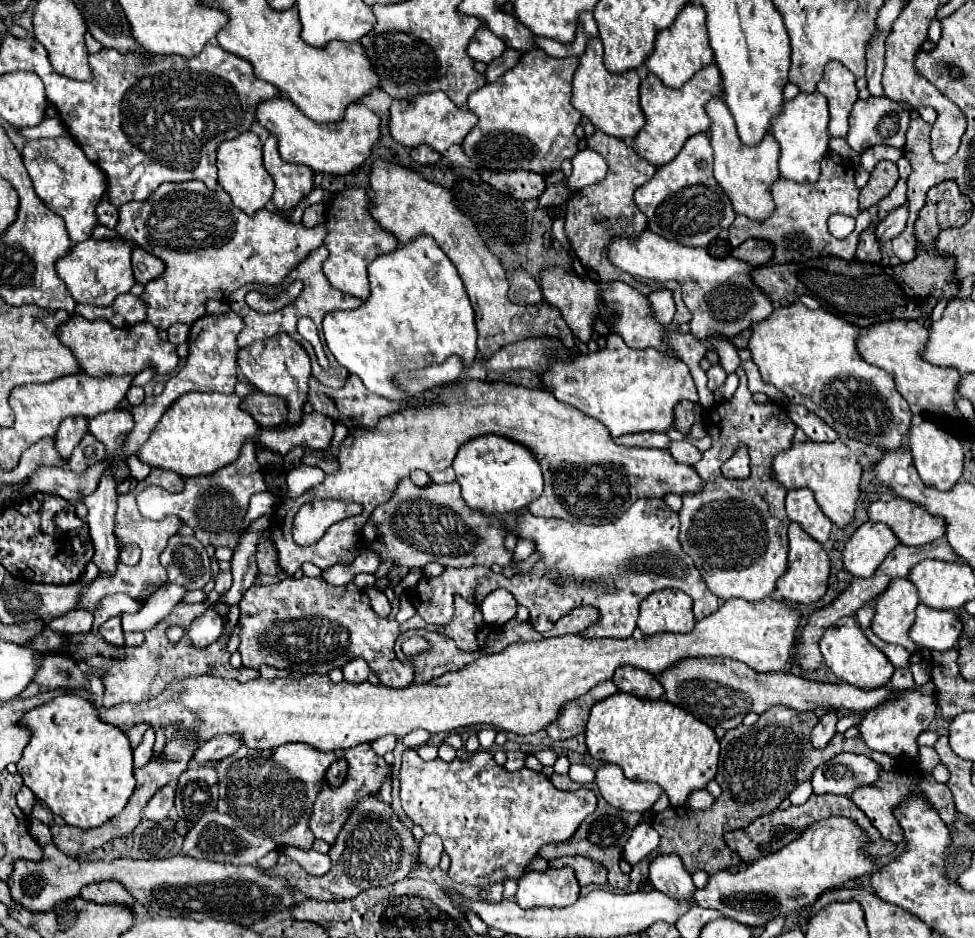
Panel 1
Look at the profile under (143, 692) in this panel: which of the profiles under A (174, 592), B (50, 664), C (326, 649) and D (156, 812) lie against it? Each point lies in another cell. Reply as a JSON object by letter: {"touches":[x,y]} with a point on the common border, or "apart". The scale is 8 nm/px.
{"A":{"touches":[164,616]},"B":{"touches":[70,656]},"C":{"touches":[250,667]},"D":"apart"}

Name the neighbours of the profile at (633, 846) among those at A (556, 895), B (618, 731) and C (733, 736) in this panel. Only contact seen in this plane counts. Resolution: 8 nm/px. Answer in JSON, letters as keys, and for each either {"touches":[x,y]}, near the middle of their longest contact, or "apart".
{"A":"apart","B":"apart","C":{"touches":[659,838]}}

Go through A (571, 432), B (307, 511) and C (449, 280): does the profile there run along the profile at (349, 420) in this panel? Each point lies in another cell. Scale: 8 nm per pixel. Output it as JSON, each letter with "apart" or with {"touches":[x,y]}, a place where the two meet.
{"A":{"touches":[376,422]},"B":"apart","C":{"touches":[374,393]}}

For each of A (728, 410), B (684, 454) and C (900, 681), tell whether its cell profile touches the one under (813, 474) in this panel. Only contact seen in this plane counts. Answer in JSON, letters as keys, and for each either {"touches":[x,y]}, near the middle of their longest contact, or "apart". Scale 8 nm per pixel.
{"A":{"touches":[774,458]},"B":"apart","C":"apart"}

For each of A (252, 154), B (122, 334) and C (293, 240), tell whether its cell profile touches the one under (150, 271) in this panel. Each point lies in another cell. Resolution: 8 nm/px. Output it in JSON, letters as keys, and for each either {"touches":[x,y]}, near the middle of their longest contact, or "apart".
{"A":"apart","B":"apart","C":{"touches":[158,259]}}

